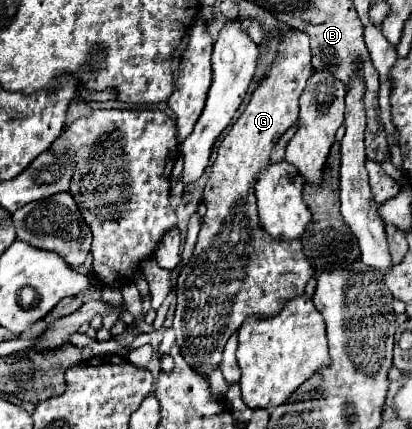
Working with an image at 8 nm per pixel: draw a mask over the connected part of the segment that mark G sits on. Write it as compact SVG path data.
M285 30L271 68L257 84L243 114L227 132L211 166L211 176L201 196L207 214L201 220L195 252L177 280L177 310L173 320L185 362L205 378L221 366L229 336L249 316L275 316L285 302L305 292L305 284L313 276L299 240L275 240L261 228L253 192L257 174L269 164L273 144L297 122L299 96L311 74L307 34Z

